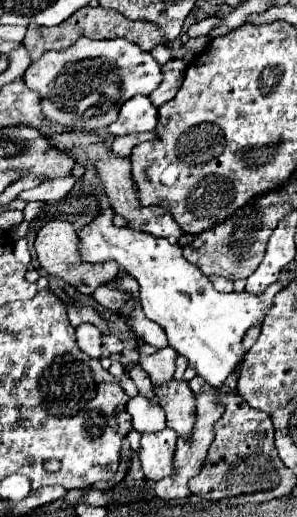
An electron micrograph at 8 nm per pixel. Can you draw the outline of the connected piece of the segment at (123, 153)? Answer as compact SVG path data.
M135 133L135 135L123 135L123 137L115 137L113 139L113 153L119 155L119 157L129 157L131 155L131 149L141 143L141 141L147 141L147 139L153 139L153 133Z

